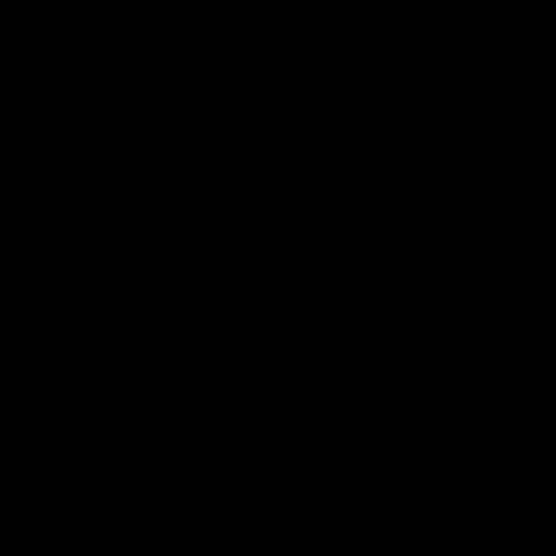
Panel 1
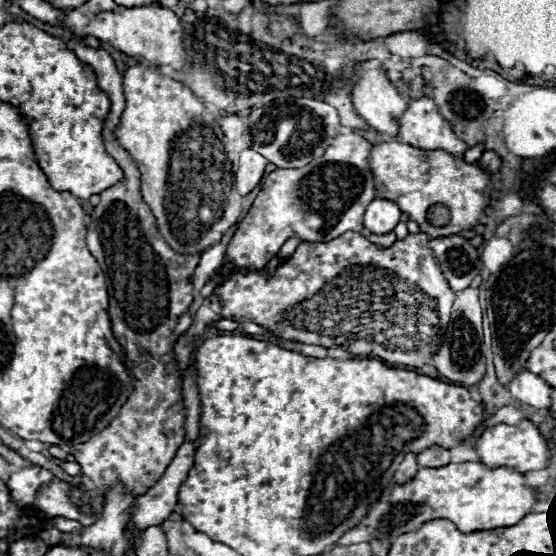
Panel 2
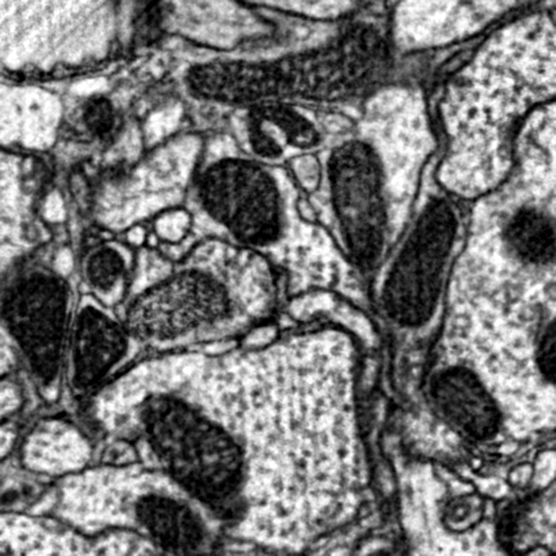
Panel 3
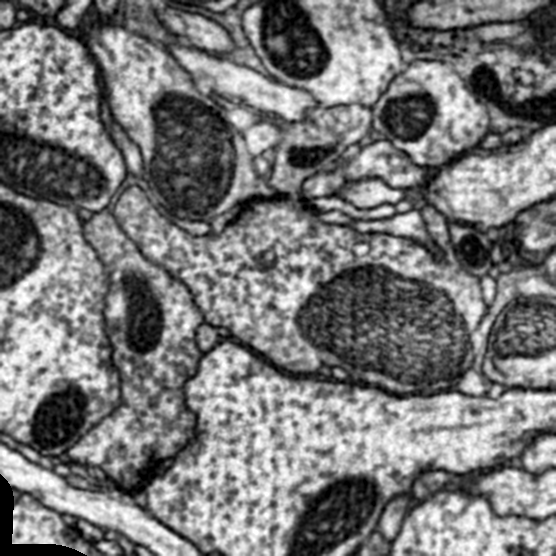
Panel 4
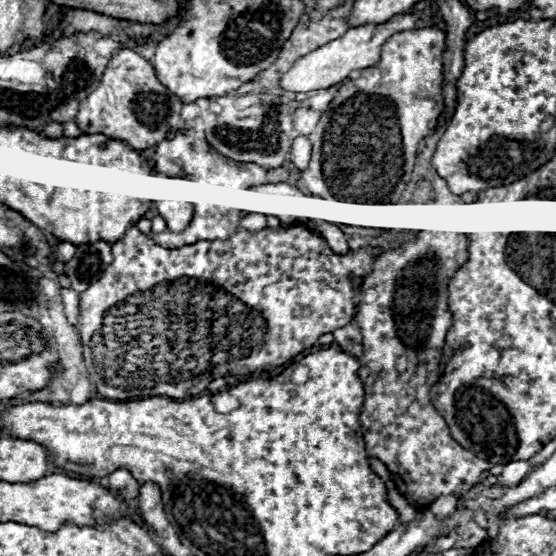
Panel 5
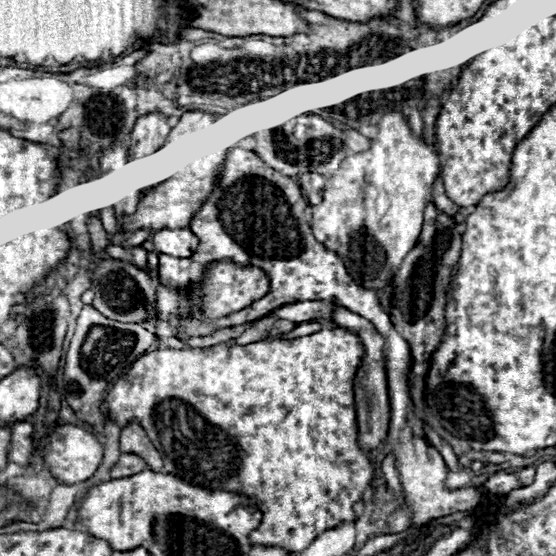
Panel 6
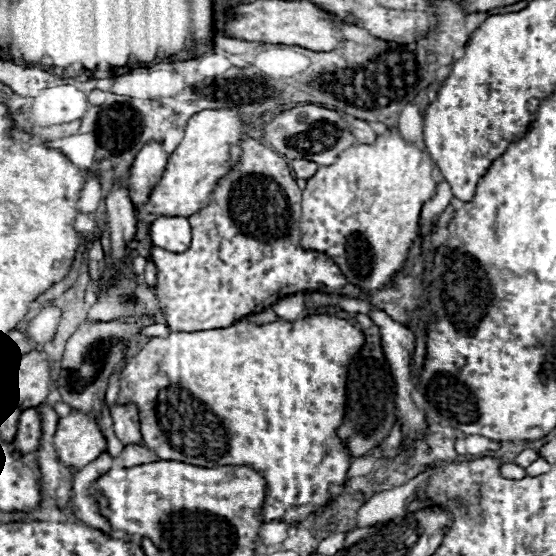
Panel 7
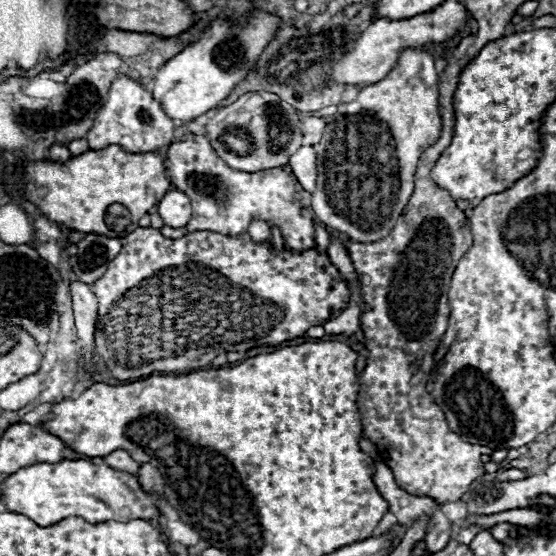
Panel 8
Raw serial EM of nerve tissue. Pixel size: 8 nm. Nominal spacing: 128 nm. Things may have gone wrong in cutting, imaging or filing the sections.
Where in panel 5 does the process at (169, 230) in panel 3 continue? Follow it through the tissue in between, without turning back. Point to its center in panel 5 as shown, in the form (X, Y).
(179, 211)

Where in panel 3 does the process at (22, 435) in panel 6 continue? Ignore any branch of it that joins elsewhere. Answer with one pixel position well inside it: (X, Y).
(1, 439)

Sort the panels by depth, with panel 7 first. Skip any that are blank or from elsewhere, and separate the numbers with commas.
7, 6, 3, 2, 8, 5, 4

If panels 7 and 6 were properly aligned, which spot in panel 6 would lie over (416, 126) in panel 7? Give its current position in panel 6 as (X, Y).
(421, 137)

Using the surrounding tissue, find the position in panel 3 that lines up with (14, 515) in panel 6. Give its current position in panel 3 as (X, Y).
(8, 502)

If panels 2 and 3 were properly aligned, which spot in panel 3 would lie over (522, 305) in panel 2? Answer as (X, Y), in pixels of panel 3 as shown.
(33, 305)

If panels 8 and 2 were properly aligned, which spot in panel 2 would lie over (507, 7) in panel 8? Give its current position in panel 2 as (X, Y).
(48, 7)

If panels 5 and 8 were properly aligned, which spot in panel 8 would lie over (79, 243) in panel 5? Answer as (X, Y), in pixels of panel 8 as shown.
(80, 233)

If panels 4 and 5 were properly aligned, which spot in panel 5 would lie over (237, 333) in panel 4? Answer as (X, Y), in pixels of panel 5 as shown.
(317, 341)

